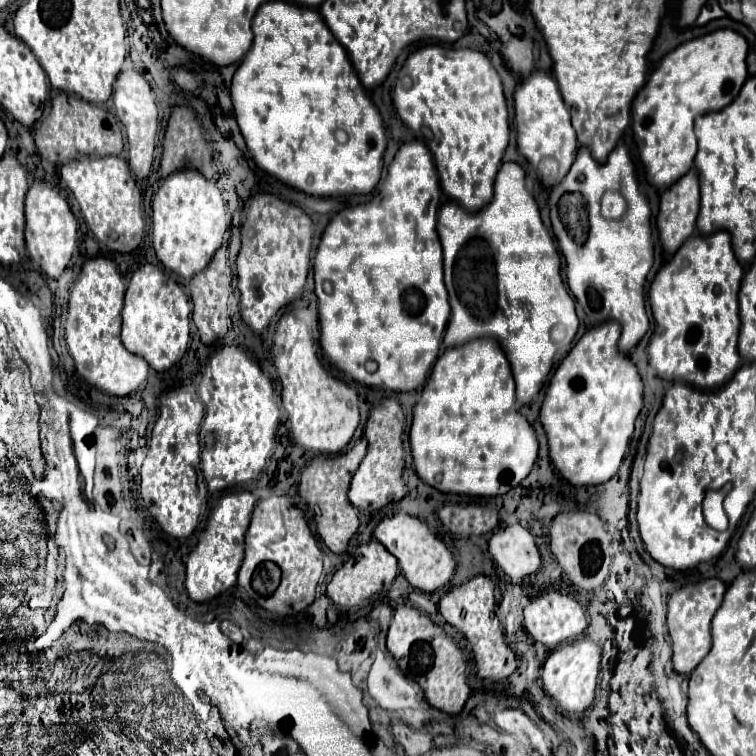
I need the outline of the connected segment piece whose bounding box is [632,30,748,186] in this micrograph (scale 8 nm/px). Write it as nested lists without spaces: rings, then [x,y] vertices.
[[[716,30],[702,38],[680,44],[676,50],[668,52],[662,58],[660,66],[650,74],[648,82],[642,86],[642,90],[636,94],[632,102],[632,132],[640,162],[646,170],[646,180],[652,186],[670,186],[692,168],[696,156],[696,136],[692,134],[694,118],[708,112],[718,112],[738,96],[748,76],[746,54],[748,44],[744,36],[740,36],[734,30]]]

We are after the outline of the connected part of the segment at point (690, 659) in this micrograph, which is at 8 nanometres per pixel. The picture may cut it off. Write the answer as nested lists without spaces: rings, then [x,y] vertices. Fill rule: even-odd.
[[[708,578],[708,580],[698,582],[698,584],[682,586],[680,590],[676,590],[670,596],[670,602],[668,602],[668,630],[670,630],[672,648],[674,648],[672,664],[674,664],[674,670],[678,674],[690,674],[702,662],[702,658],[710,652],[710,646],[712,646],[710,620],[716,614],[718,606],[722,604],[724,592],[726,592],[726,584],[722,580]]]

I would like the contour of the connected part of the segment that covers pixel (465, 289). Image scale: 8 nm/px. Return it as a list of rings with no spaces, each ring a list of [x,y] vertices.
[[[516,162],[500,166],[494,182],[494,198],[480,212],[468,212],[448,202],[438,214],[438,236],[444,248],[444,282],[450,296],[452,316],[444,334],[444,346],[462,346],[476,338],[494,338],[508,356],[516,380],[516,400],[528,404],[554,368],[562,350],[570,348],[578,332],[578,316],[560,276],[560,256],[554,240],[542,224],[536,200],[526,190],[524,170]]]

